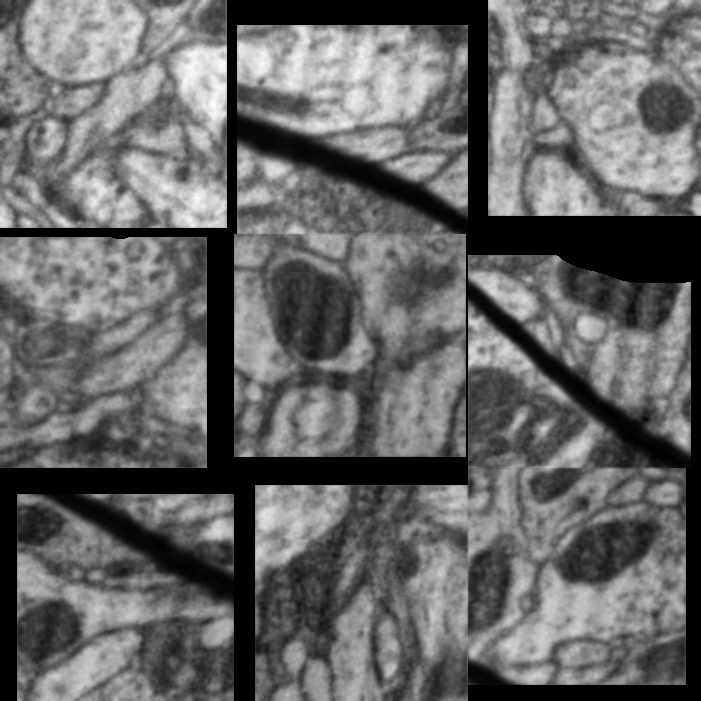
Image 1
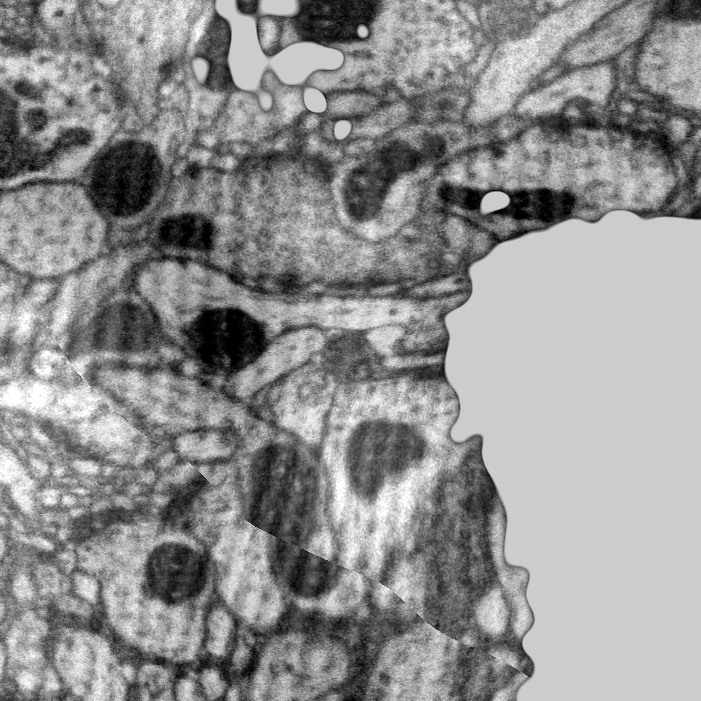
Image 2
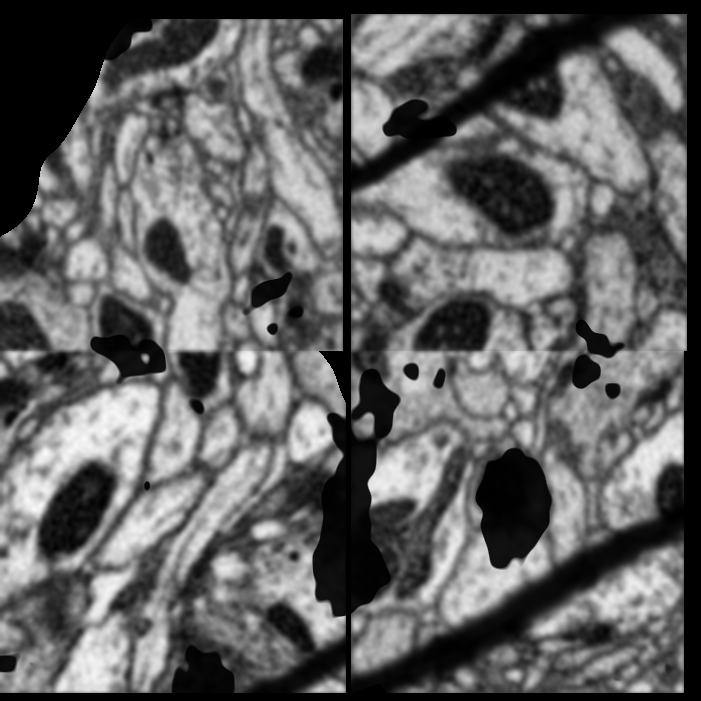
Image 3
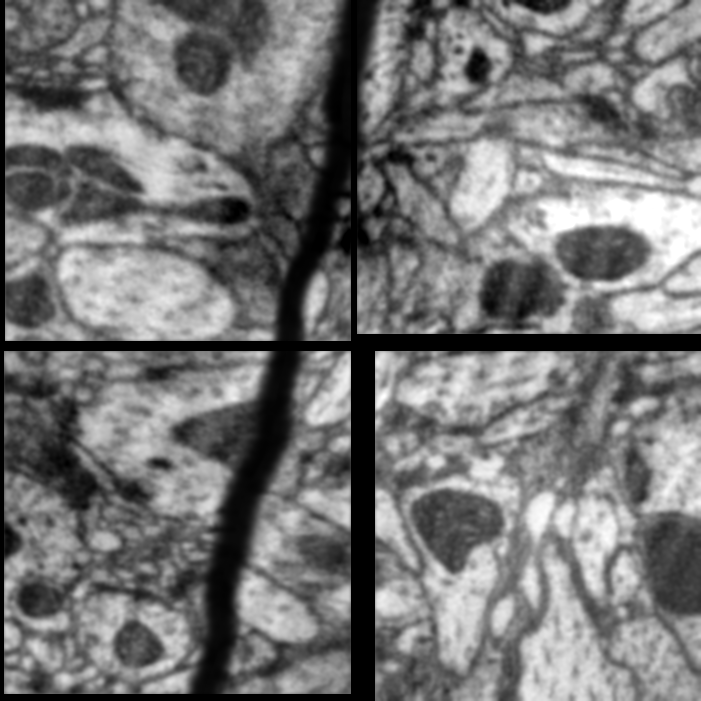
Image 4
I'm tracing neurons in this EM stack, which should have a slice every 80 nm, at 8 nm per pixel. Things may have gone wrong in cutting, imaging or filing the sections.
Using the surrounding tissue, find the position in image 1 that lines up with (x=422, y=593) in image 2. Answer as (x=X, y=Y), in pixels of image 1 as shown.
(x=455, y=393)

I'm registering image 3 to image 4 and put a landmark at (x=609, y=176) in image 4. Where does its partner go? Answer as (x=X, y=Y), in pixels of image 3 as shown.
(x=43, y=422)

